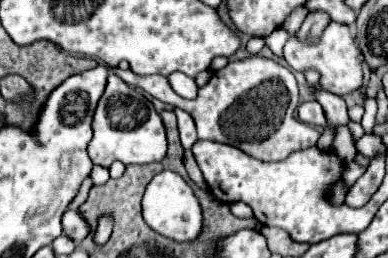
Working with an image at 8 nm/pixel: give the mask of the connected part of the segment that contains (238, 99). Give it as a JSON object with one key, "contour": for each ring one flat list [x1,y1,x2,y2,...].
{"contour":[[250,55,240,61,230,61,226,67,216,71,204,87,198,89,196,99,184,99,176,95,168,79,160,75,136,77,136,73,132,73,130,69,120,67,112,67,112,73,116,73,130,87,140,87,152,97,170,103,172,107,178,107,176,117,184,149,190,149,194,141,200,137,218,143,228,143,262,161,280,161,294,151,308,149,320,137,320,133,312,125,306,125,296,119,296,109,300,103,296,77,288,71,288,67,276,63,274,59]]}

